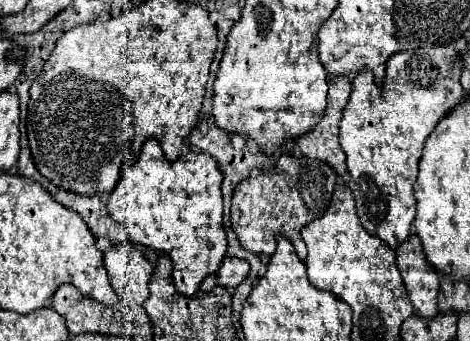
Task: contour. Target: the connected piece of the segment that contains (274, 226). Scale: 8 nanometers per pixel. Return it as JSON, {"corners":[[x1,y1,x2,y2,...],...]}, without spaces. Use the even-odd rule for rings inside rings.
{"corners":[[282,153,272,171,260,171,240,181,232,197,232,227,246,251,272,255,274,237,282,233,292,241,298,257,306,259,306,243,300,239,300,229,308,221,320,217,328,209,338,173,320,159,296,159,290,153]]}

